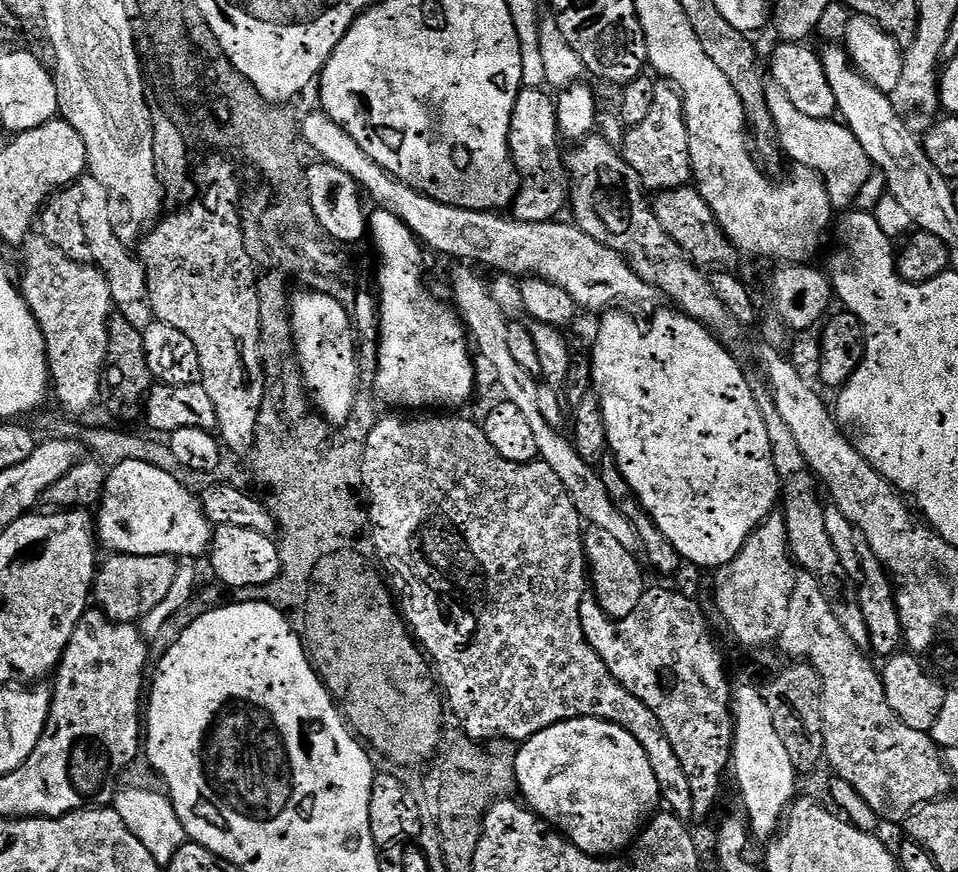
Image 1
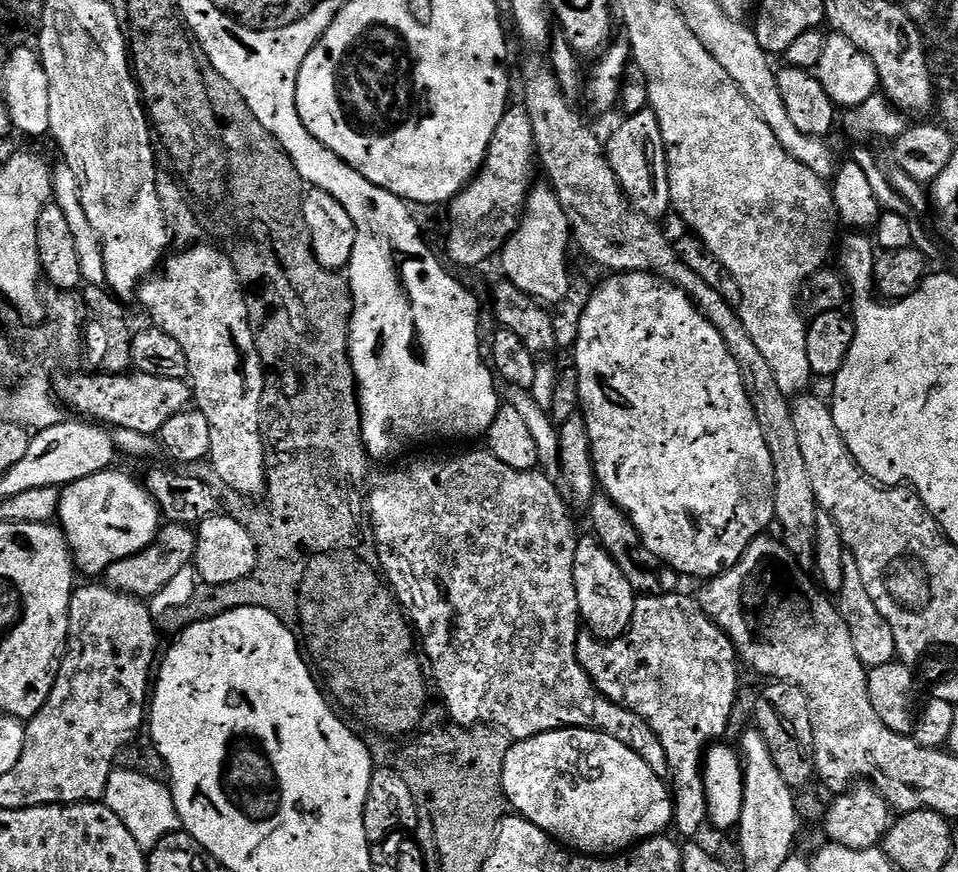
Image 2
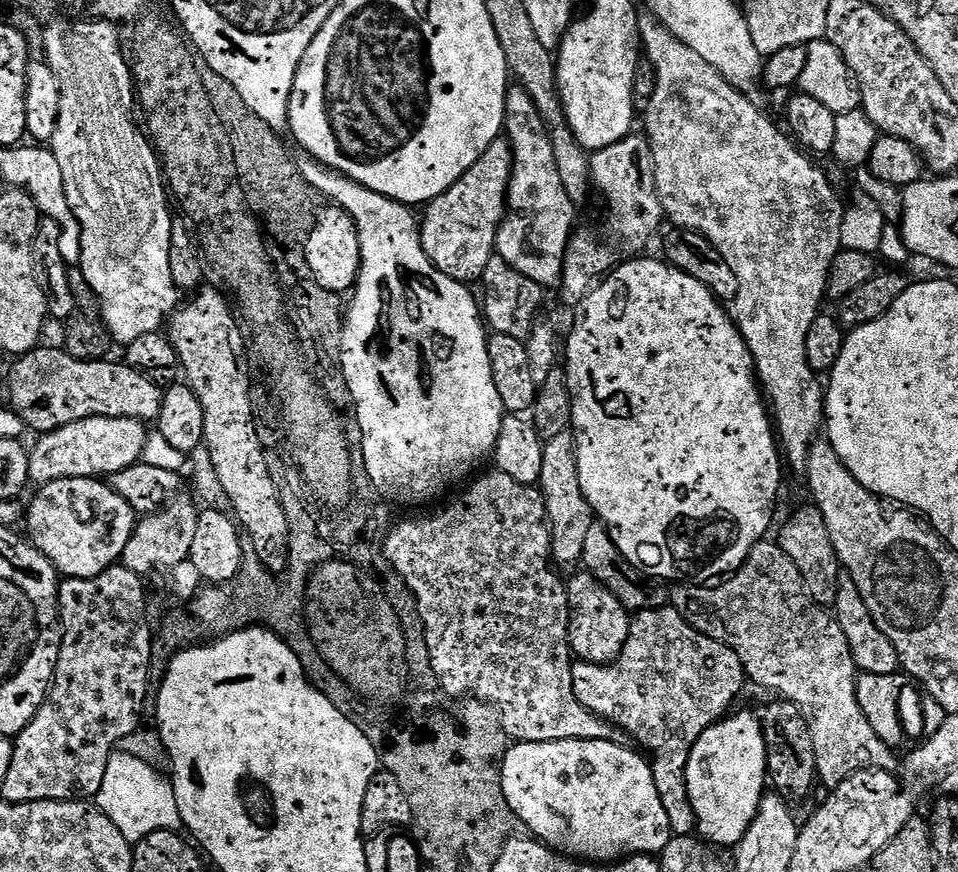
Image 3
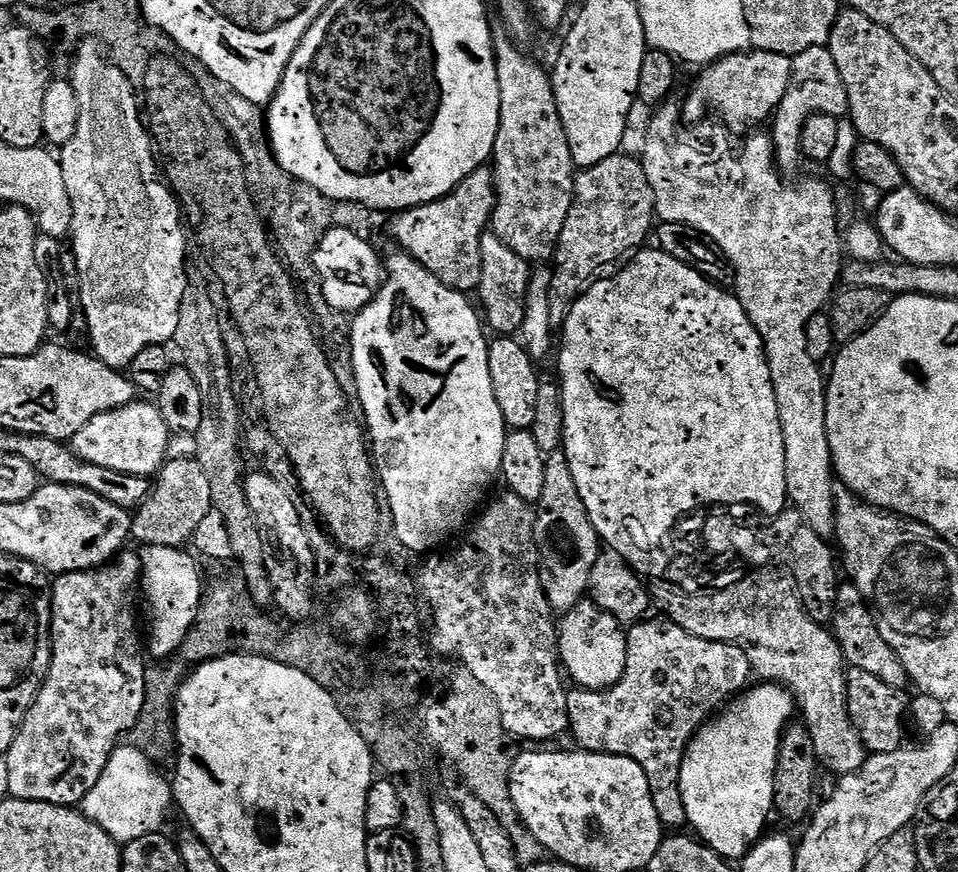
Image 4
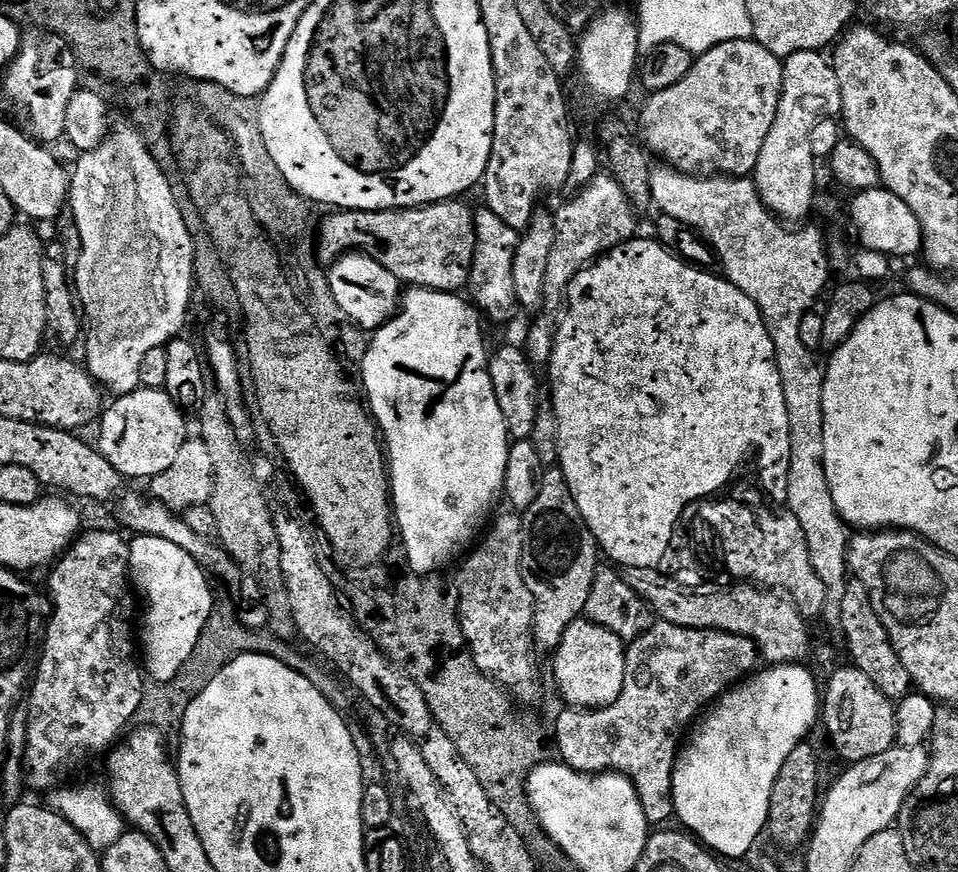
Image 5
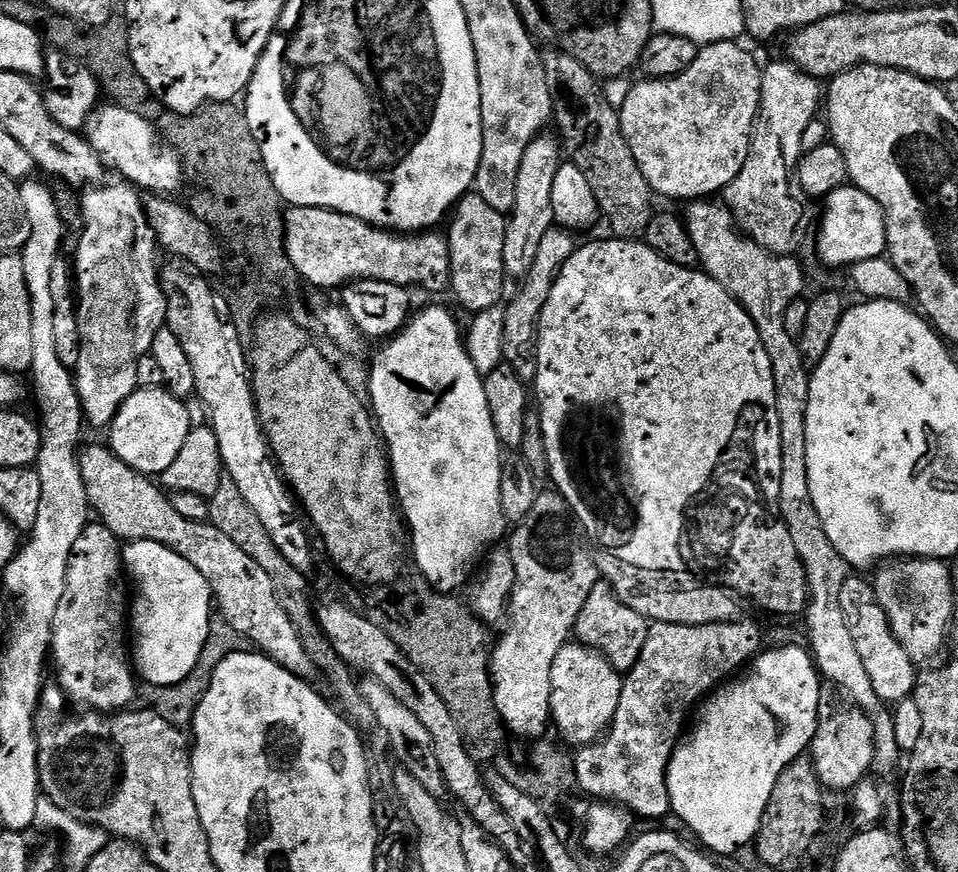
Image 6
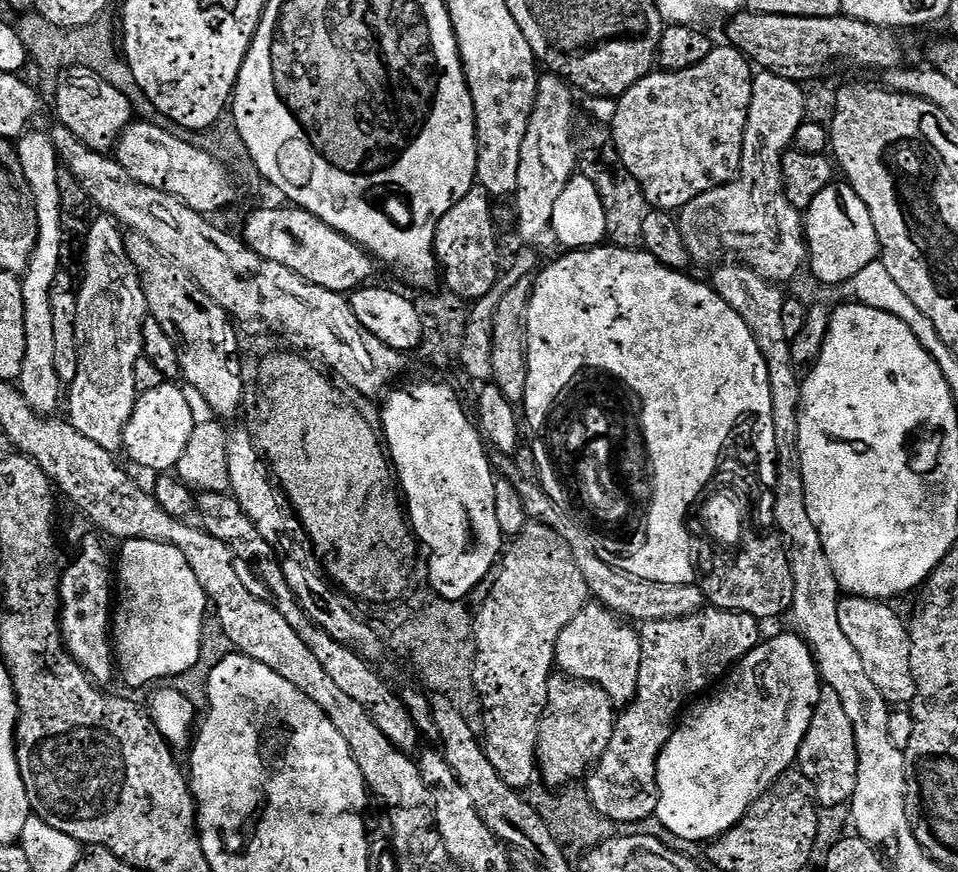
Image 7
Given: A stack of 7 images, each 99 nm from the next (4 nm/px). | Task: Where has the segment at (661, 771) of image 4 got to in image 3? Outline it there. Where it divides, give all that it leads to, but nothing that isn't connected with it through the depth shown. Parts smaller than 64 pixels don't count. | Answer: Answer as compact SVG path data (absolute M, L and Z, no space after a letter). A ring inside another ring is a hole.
M671 606L635 613L628 641L617 660L610 664L576 660L572 666L578 702L615 724L625 737L633 736L650 757L654 786L658 786L658 798L662 798L666 818L670 818L673 836L690 836L697 831L686 786L690 750L700 735L733 707L744 684L746 677L738 654L730 646L694 631Z

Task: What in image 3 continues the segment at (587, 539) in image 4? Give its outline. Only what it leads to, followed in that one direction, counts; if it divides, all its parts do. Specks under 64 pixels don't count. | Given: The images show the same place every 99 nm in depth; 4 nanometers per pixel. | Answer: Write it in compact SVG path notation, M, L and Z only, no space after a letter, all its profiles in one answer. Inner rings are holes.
M571 430L544 441L542 454L542 478L538 485L546 502L548 524L552 527L552 562L557 569L567 564L579 565L583 558L586 534L594 523L590 502L582 494L582 482L578 482L578 454L576 434Z

